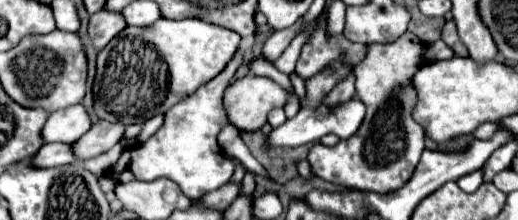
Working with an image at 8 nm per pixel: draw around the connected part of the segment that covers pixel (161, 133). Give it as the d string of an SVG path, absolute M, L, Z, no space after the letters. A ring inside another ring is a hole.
M238 49L234 53L234 59L224 67L224 71L218 77L202 85L190 97L176 103L164 115L162 127L146 143L136 147L126 147L118 163L110 167L108 175L118 183L126 183L126 167L128 167L130 177L138 181L154 181L166 177L178 183L182 193L192 201L228 183L232 179L234 165L230 161L218 161L226 157L222 157L222 149L218 147L216 137L224 125L230 125L230 119L222 105L222 95L230 85L230 79L234 77L236 69L242 65L242 61L244 61L244 49Z

